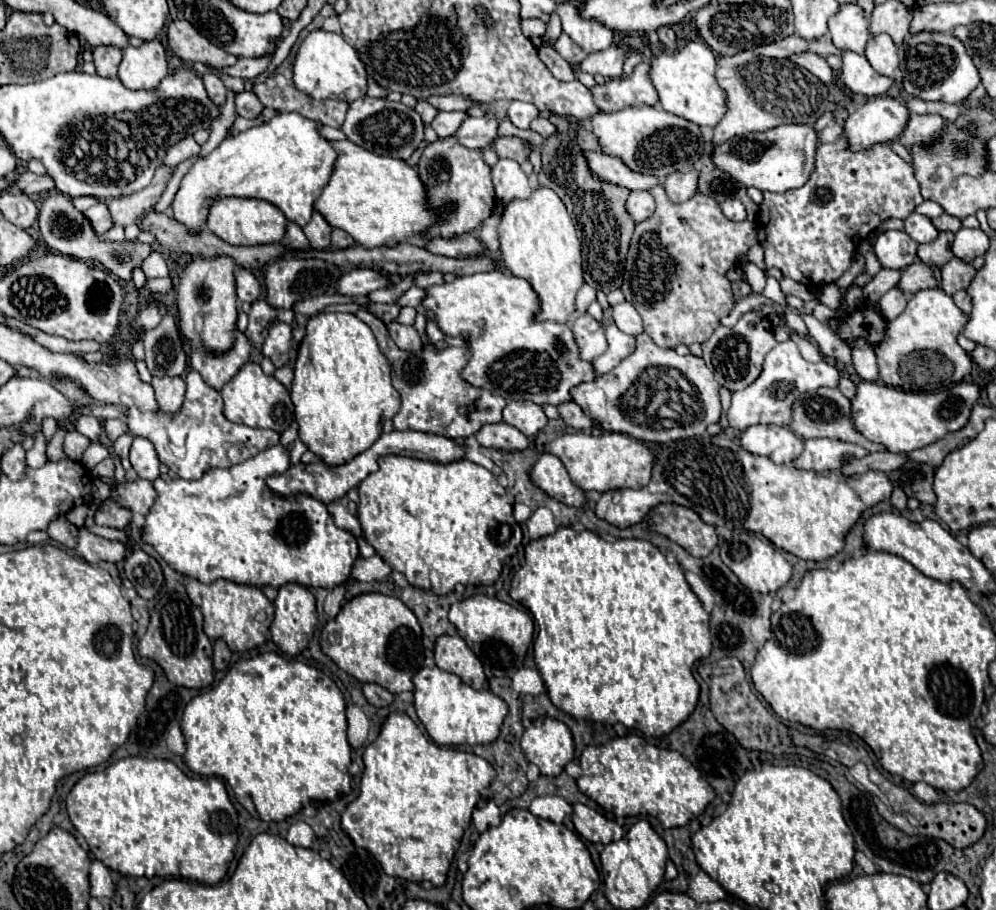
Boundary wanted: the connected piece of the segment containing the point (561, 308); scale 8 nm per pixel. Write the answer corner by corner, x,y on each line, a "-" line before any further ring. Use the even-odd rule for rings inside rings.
538,188
528,200
506,204
500,222
500,252
506,270
512,276
526,278
540,298
540,310
534,320
568,322
576,310
576,294
584,284
584,270
574,222
554,190

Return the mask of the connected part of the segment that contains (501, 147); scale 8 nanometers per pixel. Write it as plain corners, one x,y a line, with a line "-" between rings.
498,138
494,142
494,152
498,154
498,158
510,158
516,162
524,162
530,154
530,150
526,150
522,140
518,138

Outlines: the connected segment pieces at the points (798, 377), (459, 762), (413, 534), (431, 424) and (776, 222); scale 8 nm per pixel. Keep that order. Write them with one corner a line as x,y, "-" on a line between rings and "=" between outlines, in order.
792,340
780,342
774,346
764,360
764,368
754,380
754,384
746,386
744,390
738,390
732,394
732,406
728,410
728,422
736,430
746,430
752,424
776,424
790,428
790,408
798,396
802,396
808,390
818,390
822,386
826,388
838,388
840,374
834,364
820,360
816,364
806,362
798,350
798,346
=
402,712
390,714
380,730
380,736
364,750
364,774
360,796
346,806
342,820
350,840
368,850
388,876
410,882
432,882
444,886
456,848
472,822
472,810
480,800
480,790
494,780
494,768
472,752
446,748
426,738
420,728
=
382,456
378,464
380,468
368,474
358,486
358,518
366,542
374,546
384,562
422,590
432,590
430,574
436,572
440,578
440,594
450,592
456,584
494,584
504,558
514,556
522,542
520,524
512,516
512,504
496,476
470,460
436,464
406,456
=
368,310
354,312
376,336
382,354
392,364
392,384
402,398
398,414
392,418
396,430
418,430
430,434
444,434
448,438
468,438
476,434
484,424
500,422
506,400
494,396
484,388
474,388
460,380
458,372
464,368
470,358
470,350
448,346
442,352
434,352
432,346
422,352
404,352
400,350
388,334
386,324
=
844,138
832,144
820,144
816,152
814,172
802,188
790,192
762,192
764,200
758,212
758,242
764,248
766,268
778,268
786,278
818,290
836,282
852,264
858,244
878,228
886,218
906,218
918,204
922,204
914,168
906,164
890,146
876,144
864,152
850,152

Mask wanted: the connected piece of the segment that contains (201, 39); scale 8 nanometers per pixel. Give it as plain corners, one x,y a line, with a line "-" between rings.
184,18
168,22
168,48
184,62
204,62
214,68
236,62
236,56
224,52
216,44
210,44
210,40
206,40
206,36
202,36
194,24

